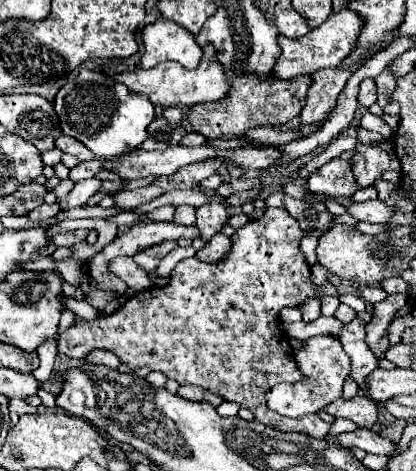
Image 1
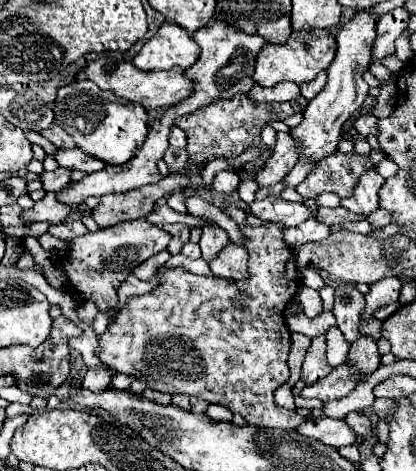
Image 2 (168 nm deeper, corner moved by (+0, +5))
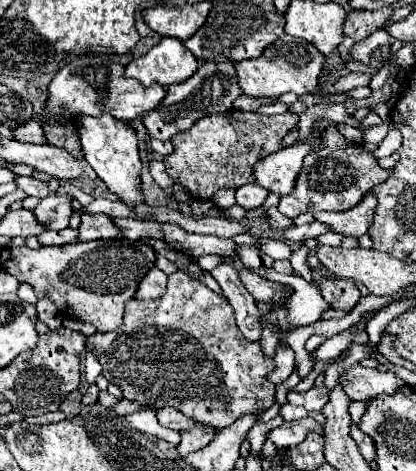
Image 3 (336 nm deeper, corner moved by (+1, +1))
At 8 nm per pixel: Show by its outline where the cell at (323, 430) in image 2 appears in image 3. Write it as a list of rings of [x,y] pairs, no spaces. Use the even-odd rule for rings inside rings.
[[[301,418],[295,422],[283,422],[281,426],[267,432],[267,438],[275,444],[277,450],[285,450],[289,446],[297,446],[305,440],[307,432],[323,434],[323,426],[311,418]]]

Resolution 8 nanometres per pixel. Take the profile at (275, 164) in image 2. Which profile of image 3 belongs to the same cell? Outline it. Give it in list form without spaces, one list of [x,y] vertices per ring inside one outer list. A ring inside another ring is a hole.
[[[245,184],[245,186],[237,188],[237,204],[243,210],[253,210],[253,208],[259,208],[263,204],[267,194],[269,192],[257,184]]]

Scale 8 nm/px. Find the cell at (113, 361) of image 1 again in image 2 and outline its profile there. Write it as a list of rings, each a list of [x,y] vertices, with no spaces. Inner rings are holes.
[[[102,366],[102,368],[88,368],[84,380],[82,380],[82,386],[84,388],[90,388],[90,390],[102,390],[104,386],[110,384],[110,378],[112,378],[112,372],[108,366]]]

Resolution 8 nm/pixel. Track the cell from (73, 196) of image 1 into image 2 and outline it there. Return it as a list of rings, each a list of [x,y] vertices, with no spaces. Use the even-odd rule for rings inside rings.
[[[46,192],[46,196],[42,200],[38,200],[30,210],[24,210],[22,218],[28,222],[54,222],[58,224],[64,216],[68,216],[72,210],[70,204],[58,200],[58,192]]]

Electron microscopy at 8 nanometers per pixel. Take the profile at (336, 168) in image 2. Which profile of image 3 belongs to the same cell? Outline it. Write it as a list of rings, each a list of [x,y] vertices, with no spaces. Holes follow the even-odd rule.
[[[327,126],[321,134],[321,148],[309,152],[303,158],[303,168],[297,174],[295,188],[287,198],[281,198],[277,210],[289,218],[297,218],[303,212],[341,212],[349,210],[361,202],[363,196],[375,186],[385,182],[391,176],[391,170],[383,170],[377,164],[377,158],[363,148],[363,144],[353,144],[339,134],[337,128]]]

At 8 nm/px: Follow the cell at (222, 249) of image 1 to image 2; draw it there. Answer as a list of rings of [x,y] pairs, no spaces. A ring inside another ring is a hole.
[[[228,242],[228,246],[224,246],[216,258],[212,258],[208,262],[210,270],[216,276],[226,276],[226,278],[246,278],[246,262],[248,262],[248,252],[244,250],[244,246],[236,244],[236,242]]]

